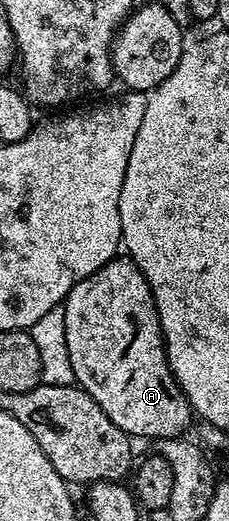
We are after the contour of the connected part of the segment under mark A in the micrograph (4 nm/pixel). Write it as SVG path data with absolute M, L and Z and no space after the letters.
M130 258L109 261L101 266L101 270L89 274L89 278L77 282L73 290L69 290L62 306L65 310L65 338L75 384L84 388L93 402L105 410L109 422L132 438L148 436L151 442L182 437L193 424L191 403L185 398L167 364L167 347L163 345L163 331L155 299L139 267Z

